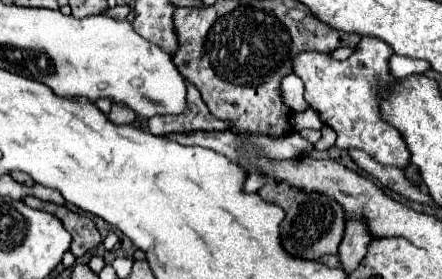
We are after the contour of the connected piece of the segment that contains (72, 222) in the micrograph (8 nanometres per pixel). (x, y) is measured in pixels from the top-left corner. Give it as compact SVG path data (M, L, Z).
M28 196L24 198L24 202L36 210L44 210L44 212L50 212L54 216L58 216L66 230L72 234L72 254L74 256L84 256L86 252L90 252L92 248L96 248L100 244L100 232L96 230L92 218L88 214L78 214L78 212L72 212L68 210L66 206L60 206L60 204L52 204L52 202L42 202L34 196Z

